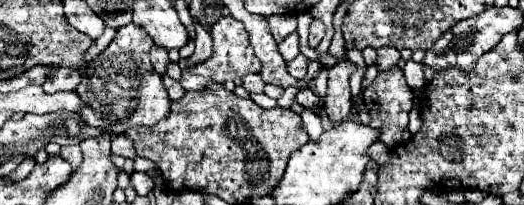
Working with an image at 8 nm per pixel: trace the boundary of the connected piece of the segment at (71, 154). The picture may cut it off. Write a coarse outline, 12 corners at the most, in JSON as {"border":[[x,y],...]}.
{"border":[[62,147],[60,153],[74,169],[82,163],[80,147]]}

